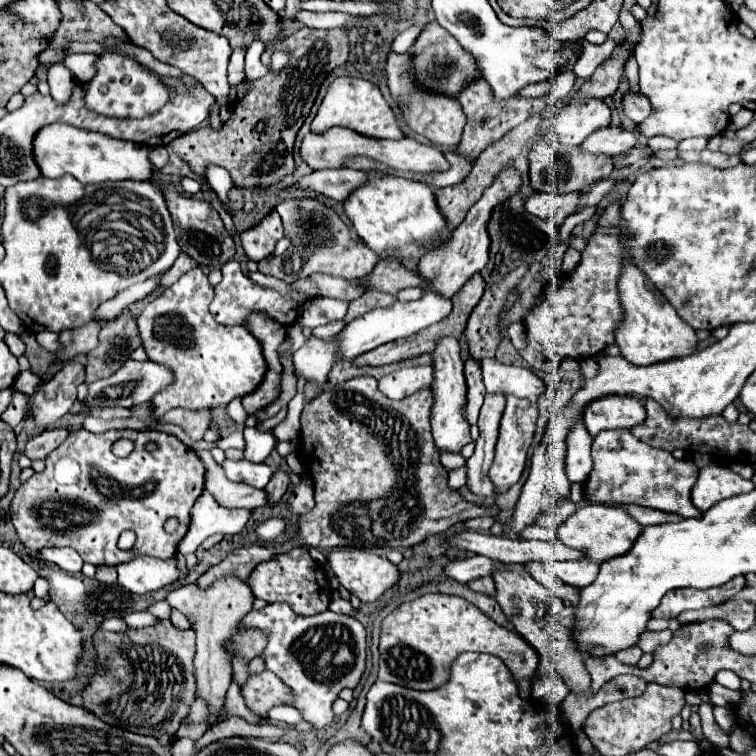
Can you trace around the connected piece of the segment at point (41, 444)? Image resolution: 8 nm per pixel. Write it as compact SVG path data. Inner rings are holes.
M53 428L33 436L25 446L25 456L29 456L29 460L45 460L45 456L55 450L67 438L67 434L67 428Z

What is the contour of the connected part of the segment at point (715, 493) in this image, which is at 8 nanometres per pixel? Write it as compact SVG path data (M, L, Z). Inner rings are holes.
M703 466L699 470L699 478L693 486L691 500L699 512L709 510L715 502L723 498L731 498L737 494L751 492L755 486L751 480L741 478L727 466Z

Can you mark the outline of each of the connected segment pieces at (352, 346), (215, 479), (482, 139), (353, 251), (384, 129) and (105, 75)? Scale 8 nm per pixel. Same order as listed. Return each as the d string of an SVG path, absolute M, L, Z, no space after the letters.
M427 292L423 294L419 300L415 302L395 302L393 306L389 308L375 308L351 320L349 324L345 324L345 328L341 332L337 332L331 340L321 340L321 338L315 338L311 336L295 354L293 354L293 374L299 378L303 376L305 382L311 382L315 386L321 386L325 384L329 372L333 370L335 364L343 362L343 360L353 360L357 358L359 354L365 354L385 342L391 342L391 340L399 340L399 338L405 338L405 336L411 336L431 324L437 324L441 322L443 318L447 318L451 312L451 300L447 298L441 298L433 292Z
M195 450L195 452L205 466L205 490L209 490L217 498L217 502L235 508L259 508L269 502L269 494L265 490L243 482L227 480L223 468L213 460L209 450Z
M475 78L469 84L465 84L463 90L459 92L459 102L461 102L463 112L467 116L467 124L465 124L465 130L463 130L461 144L455 148L455 152L469 154L469 156L477 158L479 152L485 146L495 142L495 138L501 138L507 130L511 130L517 124L531 118L531 114L537 114L539 110L549 106L551 96L541 96L541 98L523 98L523 96L519 96L519 98L511 98L511 102L491 102L491 90L487 88L487 82Z
M291 198L277 204L277 212L285 226L285 236L291 240L289 250L283 256L269 258L265 264L261 264L261 272L271 274L275 278L281 278L285 282L295 282L299 278L307 278L309 274L323 272L331 276L341 278L361 278L367 276L367 272L373 270L377 262L377 254L369 250L369 246L347 226L339 214L325 206L319 200L311 198Z
M339 76L331 82L327 88L327 94L319 106L317 116L311 122L313 132L323 132L331 126L347 126L357 130L359 134L371 136L371 138L389 138L389 140L401 140L403 132L397 126L395 114L381 96L381 90L363 78L353 78L353 76Z
M105 38L101 42L103 52L95 60L97 72L87 84L83 84L83 102L87 110L107 118L145 118L159 112L169 102L171 92L163 78L147 70L135 56L121 52L121 48L127 44L133 42L127 38Z

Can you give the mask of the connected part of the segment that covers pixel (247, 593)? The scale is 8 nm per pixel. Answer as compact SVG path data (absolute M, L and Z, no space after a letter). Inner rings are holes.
M223 578L215 582L215 586L211 586L209 590L199 590L195 584L185 584L167 594L169 606L181 610L189 618L191 626L195 626L197 630L197 654L195 654L197 694L203 696L211 706L209 722L213 722L215 716L221 712L225 692L231 684L231 664L227 662L227 654L223 654L223 646L219 646L219 642L223 642L223 638L227 638L227 634L231 634L231 630L239 626L239 622L251 610L253 600L255 596L251 588L247 588L247 584L239 582L237 578Z

